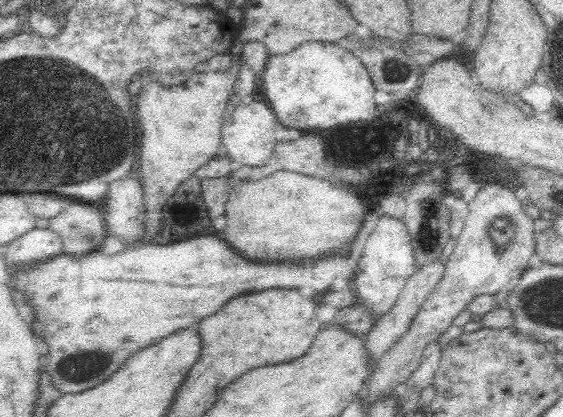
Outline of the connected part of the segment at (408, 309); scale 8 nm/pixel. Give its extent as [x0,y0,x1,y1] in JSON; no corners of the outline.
[368,254,446,358]

